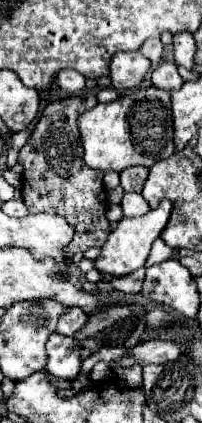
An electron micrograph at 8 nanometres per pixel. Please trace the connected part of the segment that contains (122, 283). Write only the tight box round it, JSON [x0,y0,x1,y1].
[111,268,145,294]

